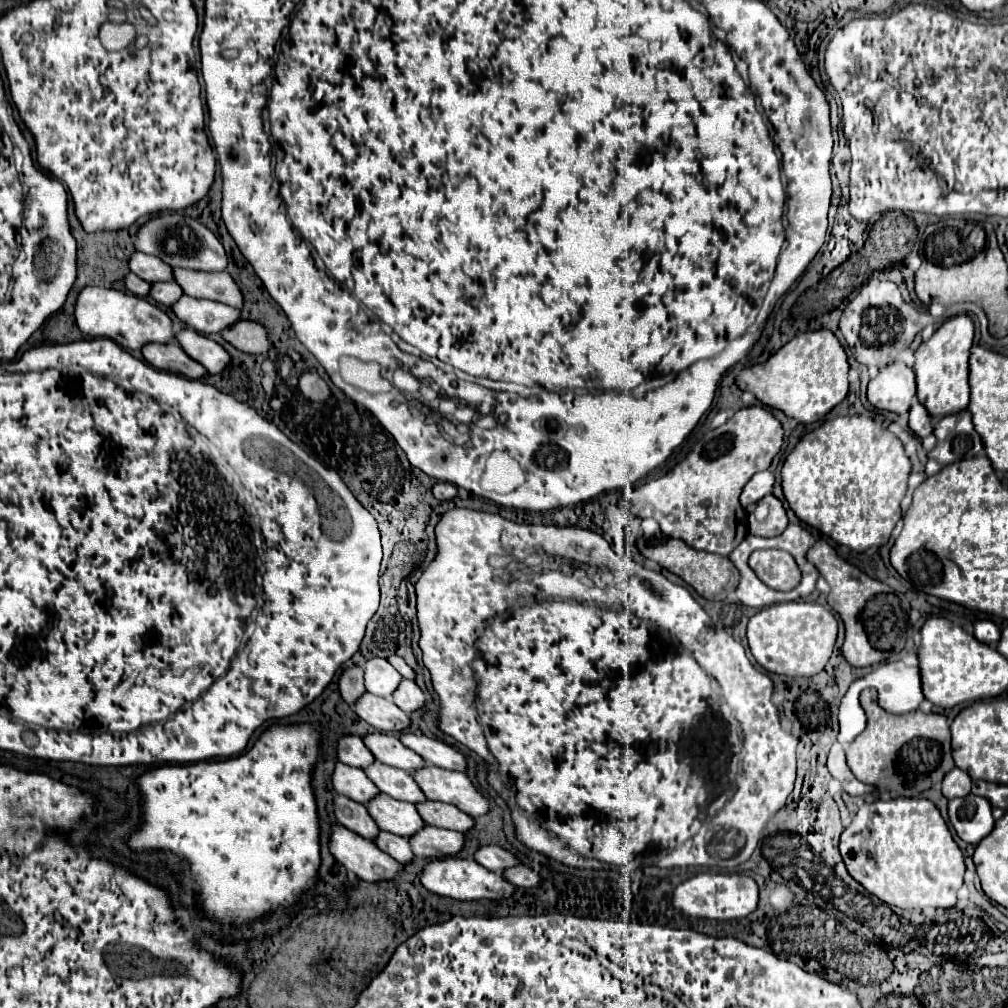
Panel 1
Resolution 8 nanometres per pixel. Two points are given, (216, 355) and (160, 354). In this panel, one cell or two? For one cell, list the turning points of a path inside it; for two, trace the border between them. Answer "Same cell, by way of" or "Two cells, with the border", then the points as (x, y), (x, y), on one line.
Two cells, with the border (176, 340), (183, 348), (183, 351), (191, 356), (191, 359), (199, 361), (201, 365), (207, 368), (209, 374)

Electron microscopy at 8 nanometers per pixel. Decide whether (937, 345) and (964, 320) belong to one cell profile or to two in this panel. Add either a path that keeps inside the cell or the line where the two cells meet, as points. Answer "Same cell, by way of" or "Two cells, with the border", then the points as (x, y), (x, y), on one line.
Same cell, by way of (948, 329)

